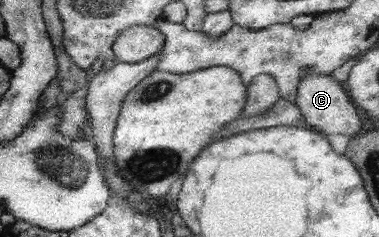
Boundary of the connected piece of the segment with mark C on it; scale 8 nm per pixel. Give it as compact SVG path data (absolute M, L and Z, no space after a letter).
M306 69L302 73L302 82L297 88L295 104L302 112L303 123L315 127L316 131L321 131L323 134L346 135L352 140L356 138L356 133L362 129L362 121L360 121L356 107L350 103L344 89L340 87L340 83L336 83L336 79L332 75L324 75L324 73L316 75L316 73L312 73L312 69Z

